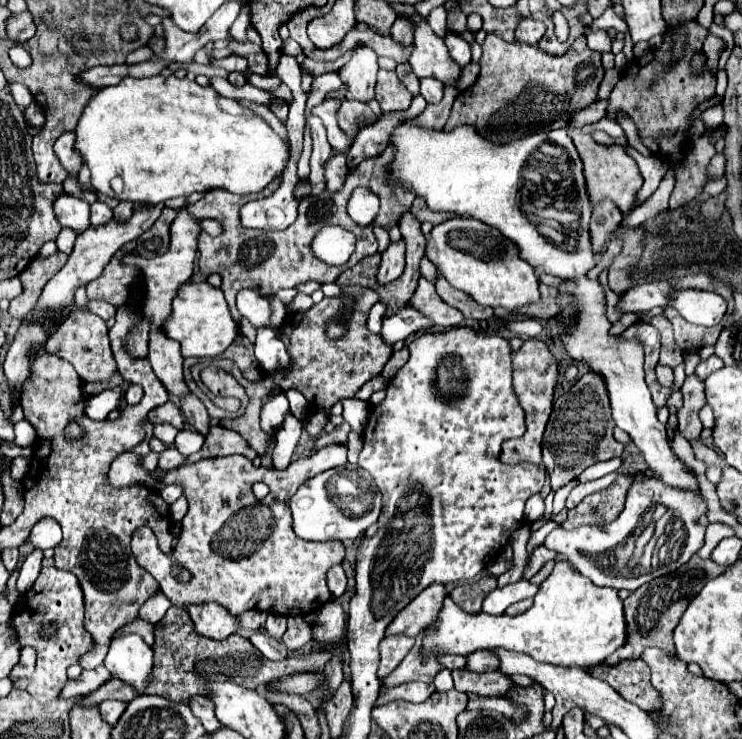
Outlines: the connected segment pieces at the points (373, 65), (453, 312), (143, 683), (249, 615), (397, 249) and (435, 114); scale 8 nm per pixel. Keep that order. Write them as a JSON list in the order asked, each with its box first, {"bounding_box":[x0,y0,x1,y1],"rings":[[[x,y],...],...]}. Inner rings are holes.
[{"bounding_box":[339,46,379,102],"rings":[[[367,46],[359,48],[339,72],[343,84],[347,86],[347,100],[359,100],[359,102],[373,100],[377,70],[379,70],[377,54]]]},{"bounding_box":[409,276,465,328],"rings":[[[425,276],[419,278],[419,286],[417,286],[413,298],[409,300],[409,306],[415,308],[417,312],[425,314],[425,318],[431,320],[437,328],[461,326],[465,320],[465,316],[457,308],[453,308],[447,302],[443,302],[441,298],[437,298],[433,282],[429,282]]]},{"bounding_box":[105,634,153,694],"rings":[[[137,634],[115,638],[109,646],[105,666],[113,678],[145,694],[153,682],[153,652]]]},{"bounding_box":[237,610,267,632],"rings":[[[249,610],[249,612],[243,612],[243,614],[239,614],[237,618],[239,618],[239,626],[241,626],[245,632],[253,632],[253,630],[261,630],[261,628],[265,626],[267,612]]]},{"bounding_box":[377,238,405,282],"rings":[[[401,238],[399,242],[391,242],[387,250],[383,252],[383,260],[379,266],[377,280],[379,282],[393,282],[403,274],[405,268],[405,240]]]},{"bounding_box":[409,86,457,130],"rings":[[[447,86],[441,102],[439,104],[427,104],[427,108],[417,118],[413,118],[409,124],[421,126],[421,128],[441,130],[445,126],[447,118],[449,118],[449,112],[451,112],[451,106],[453,106],[455,96],[457,96],[457,90],[453,86]]]}]

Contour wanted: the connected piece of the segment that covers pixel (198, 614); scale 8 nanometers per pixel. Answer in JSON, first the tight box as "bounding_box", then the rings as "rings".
{"bounding_box":[185,604,239,640],"rings":[[[185,604],[197,634],[213,638],[213,640],[221,640],[227,638],[229,634],[233,634],[235,630],[239,630],[237,626],[237,618],[229,616],[229,612],[219,606],[219,604]]]}

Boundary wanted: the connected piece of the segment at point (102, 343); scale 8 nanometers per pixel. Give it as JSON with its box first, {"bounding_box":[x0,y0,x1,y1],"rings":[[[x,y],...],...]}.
{"bounding_box":[45,312,117,382],"rings":[[[73,312],[61,324],[61,328],[47,340],[45,348],[49,354],[55,354],[55,356],[71,362],[77,374],[79,374],[79,362],[83,360],[83,368],[81,368],[83,382],[111,382],[111,378],[117,372],[117,362],[115,362],[113,352],[111,352],[105,320],[101,320],[89,312]]]}

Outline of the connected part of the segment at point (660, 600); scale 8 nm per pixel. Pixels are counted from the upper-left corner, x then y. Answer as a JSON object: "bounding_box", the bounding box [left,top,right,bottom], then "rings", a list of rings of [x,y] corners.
{"bounding_box":[603,556,725,664],"rings":[[[693,556],[679,570],[659,576],[653,582],[643,584],[641,588],[631,592],[631,596],[623,600],[625,618],[629,622],[629,646],[623,646],[621,650],[617,650],[617,654],[613,654],[613,658],[607,658],[603,664],[613,664],[613,662],[619,662],[621,658],[639,658],[645,646],[657,646],[661,650],[673,652],[671,632],[673,632],[673,626],[677,626],[677,618],[681,618],[681,614],[685,612],[693,596],[701,590],[701,586],[705,586],[709,578],[715,578],[723,570],[725,566],[719,566],[713,560],[701,560],[699,556]]]}

